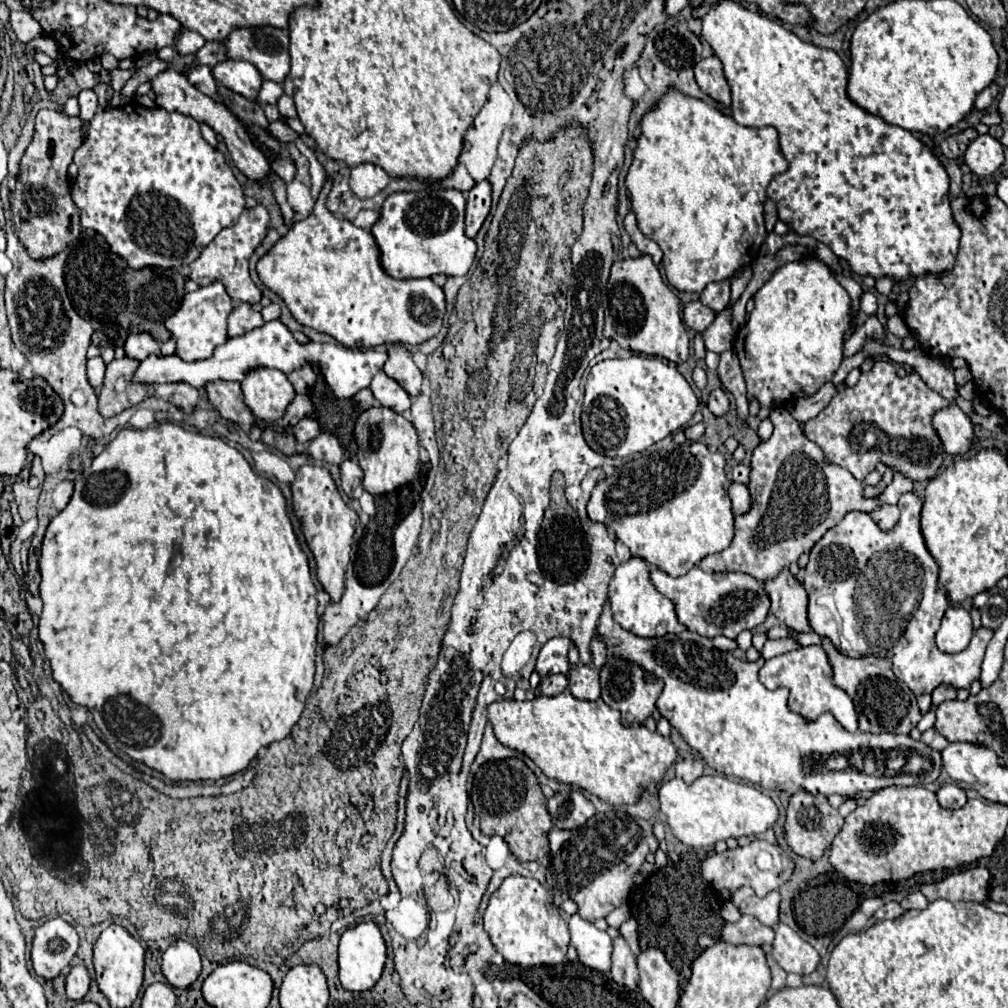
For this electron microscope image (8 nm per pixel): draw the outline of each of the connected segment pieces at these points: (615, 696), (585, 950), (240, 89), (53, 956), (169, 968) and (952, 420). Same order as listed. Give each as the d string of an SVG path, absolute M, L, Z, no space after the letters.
M610 657L604 663L604 667L600 669L600 685L602 685L604 703L608 703L610 707L616 707L622 713L624 723L628 723L628 725L640 725L652 715L656 699L664 687L662 679L648 681L644 675L644 669L638 663L620 659L620 657Z
M572 915L568 927L570 927L570 945L578 951L578 959L596 971L608 973L612 953L610 935L606 931L596 929L590 921L582 919L580 915Z
M226 59L212 69L212 75L218 83L224 83L228 89L244 95L246 99L256 101L262 89L262 77L256 67L252 67L252 63Z
M62 917L48 919L34 937L32 967L44 979L58 977L74 959L80 947L76 929Z
M188 941L172 943L162 955L162 973L172 987L188 989L200 975L200 953Z
M950 405L936 411L932 419L932 427L938 433L946 453L960 455L968 451L974 437L974 427L958 405Z

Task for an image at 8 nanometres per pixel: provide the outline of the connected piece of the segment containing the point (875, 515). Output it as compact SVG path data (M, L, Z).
M880 505L876 511L870 513L870 517L882 527L882 529L892 529L896 525L896 519L898 519L900 511L898 507L894 505Z

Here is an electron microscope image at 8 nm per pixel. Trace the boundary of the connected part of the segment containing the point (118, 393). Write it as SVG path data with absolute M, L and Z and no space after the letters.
M122 357L122 359L114 359L106 367L104 385L102 385L102 391L98 397L100 399L98 409L104 417L114 417L114 415L122 413L124 409L136 407L152 393L150 385L134 381L134 373L136 373L138 365L140 365L140 361Z

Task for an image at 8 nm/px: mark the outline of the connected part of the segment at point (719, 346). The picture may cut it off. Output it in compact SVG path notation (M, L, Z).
M724 309L716 317L716 323L712 323L712 327L708 327L708 331L704 331L702 337L704 337L704 345L708 351L722 353L726 349L732 349L736 331L730 325L730 309Z

